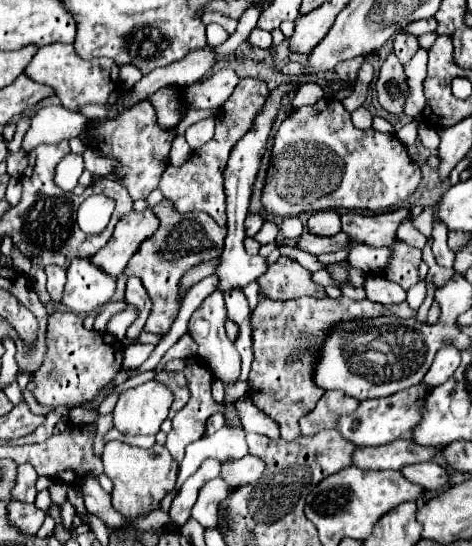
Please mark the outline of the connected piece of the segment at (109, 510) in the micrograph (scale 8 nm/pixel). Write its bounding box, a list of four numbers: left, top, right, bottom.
[81,477,123,529]

